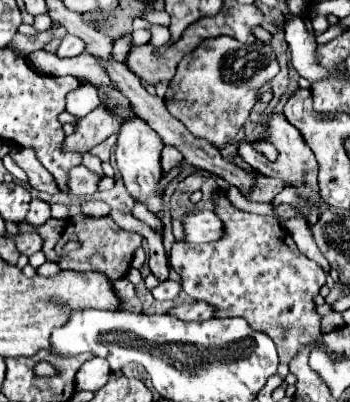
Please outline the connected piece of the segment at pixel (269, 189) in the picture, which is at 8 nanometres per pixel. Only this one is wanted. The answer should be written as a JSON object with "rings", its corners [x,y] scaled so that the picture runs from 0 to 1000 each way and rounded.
{"rings":[[[734,433],[734,463],[717,473],[717,483],[706,488],[723,502],[780,502],[780,493],[791,488],[791,478],[809,473],[814,458],[803,458],[803,448],[769,448],[746,433]]]}

